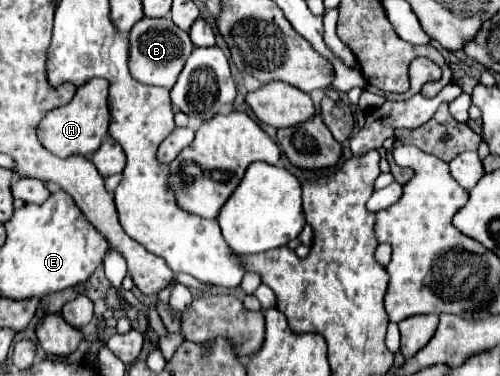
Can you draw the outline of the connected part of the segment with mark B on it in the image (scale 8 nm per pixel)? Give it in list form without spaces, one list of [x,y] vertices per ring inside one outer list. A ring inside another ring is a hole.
[[[142,17],[132,27],[128,39],[130,39],[130,59],[128,59],[130,75],[144,85],[158,85],[166,89],[174,87],[180,71],[184,69],[188,55],[194,49],[190,35],[186,31],[180,31],[180,27],[176,27],[176,23],[172,23],[168,17],[160,17],[160,19]]]

